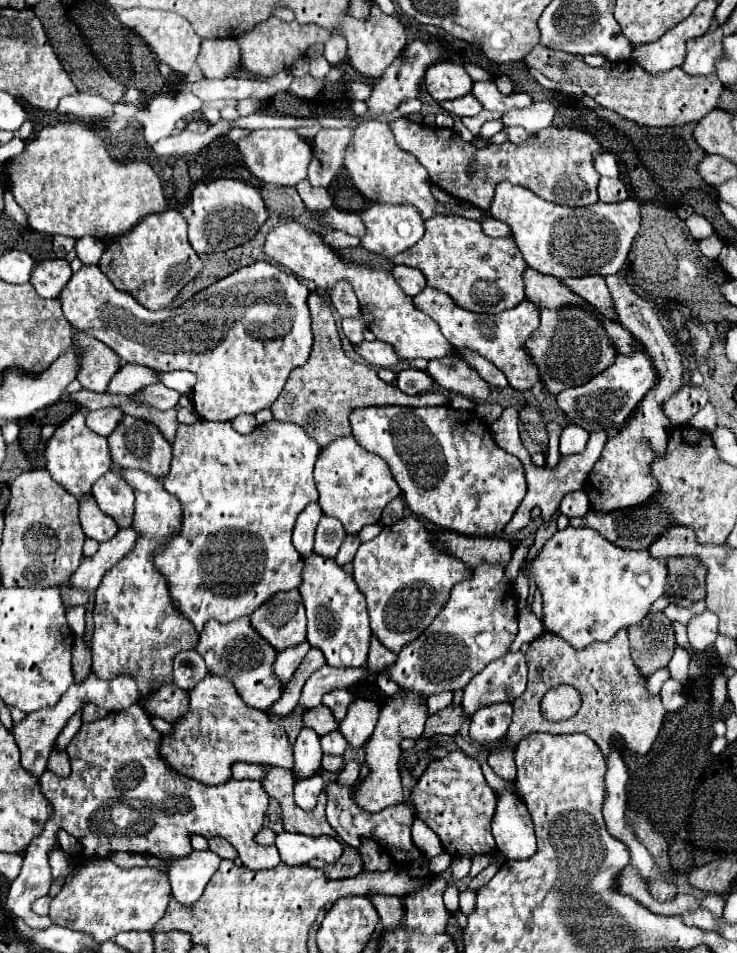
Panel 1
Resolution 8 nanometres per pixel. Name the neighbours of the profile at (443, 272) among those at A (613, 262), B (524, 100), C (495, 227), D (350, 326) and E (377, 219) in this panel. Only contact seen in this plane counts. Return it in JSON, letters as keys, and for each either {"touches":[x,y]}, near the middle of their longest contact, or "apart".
{"A":{"touches":[520,251]},"B":"apart","C":{"touches":[491,235]},"D":"apart","E":{"touches":[414,244]}}

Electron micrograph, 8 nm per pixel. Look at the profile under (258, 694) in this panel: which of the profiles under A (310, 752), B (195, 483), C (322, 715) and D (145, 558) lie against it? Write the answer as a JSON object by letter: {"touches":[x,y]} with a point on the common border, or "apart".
{"A":"apart","B":{"touches":[223,623]},"C":"apart","D":{"touches":[198,640]}}

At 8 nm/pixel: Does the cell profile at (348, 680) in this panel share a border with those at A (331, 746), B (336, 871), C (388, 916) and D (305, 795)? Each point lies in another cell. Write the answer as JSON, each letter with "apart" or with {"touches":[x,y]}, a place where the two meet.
{"A":"apart","B":"apart","C":"apart","D":"apart"}

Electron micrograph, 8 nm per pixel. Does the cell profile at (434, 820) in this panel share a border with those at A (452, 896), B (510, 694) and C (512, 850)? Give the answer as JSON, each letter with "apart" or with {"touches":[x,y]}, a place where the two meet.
{"A":"apart","B":"apart","C":{"touches":[491,821]}}

